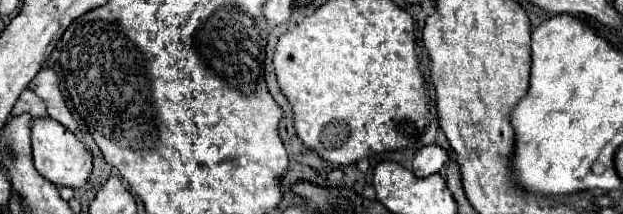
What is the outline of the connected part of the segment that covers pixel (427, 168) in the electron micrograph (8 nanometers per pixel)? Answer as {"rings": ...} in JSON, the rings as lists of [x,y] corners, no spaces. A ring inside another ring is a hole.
{"rings":[[[430,144],[430,146],[424,146],[416,152],[414,162],[412,162],[412,172],[420,178],[430,176],[430,174],[440,172],[440,168],[446,162],[448,162],[448,152],[438,144]]]}

